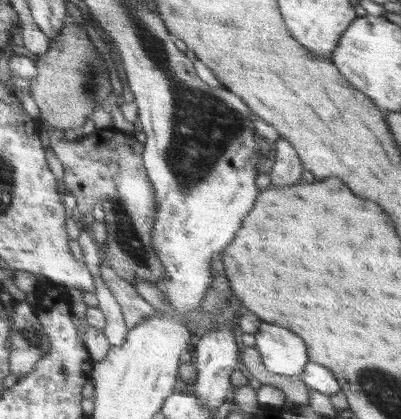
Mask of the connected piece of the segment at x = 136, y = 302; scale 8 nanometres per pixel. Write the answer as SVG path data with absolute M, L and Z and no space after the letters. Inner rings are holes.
M103 256L100 260L99 273L100 278L104 280L119 303L128 329L134 327L134 324L138 324L144 318L161 313L158 308L152 307L150 303L144 301L143 297L140 297L140 293L136 291L132 283L119 277Z

